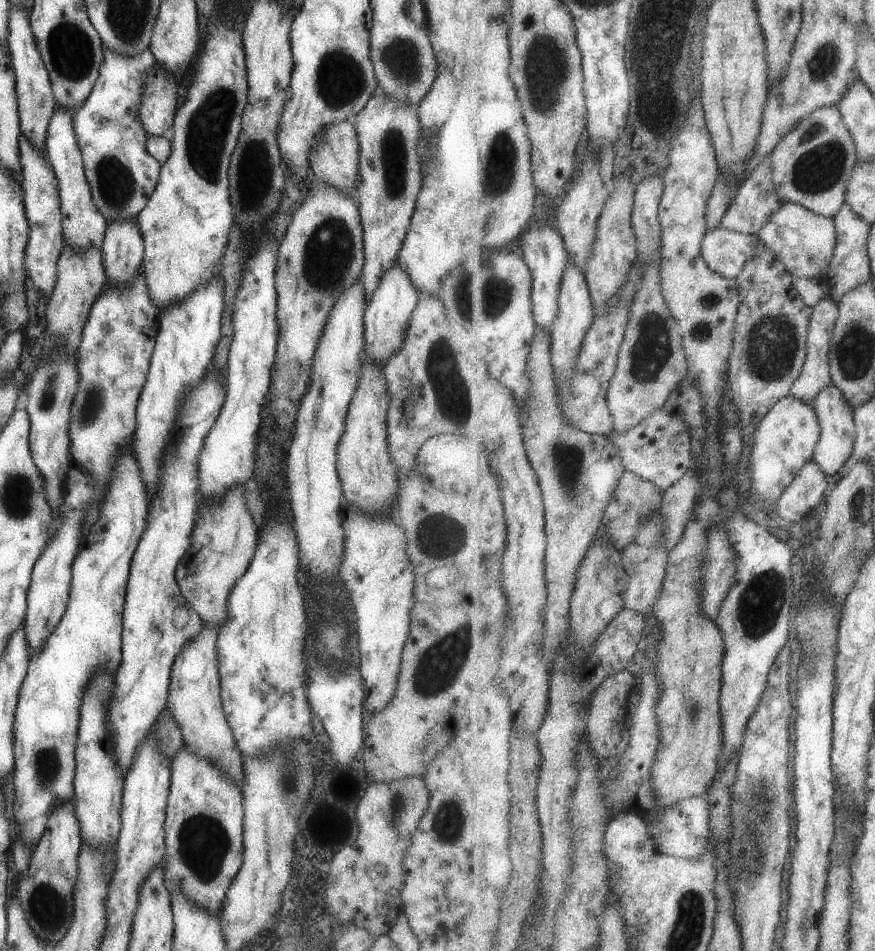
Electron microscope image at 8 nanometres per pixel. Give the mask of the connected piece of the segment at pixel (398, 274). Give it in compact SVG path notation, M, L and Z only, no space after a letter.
M393 263L381 276L377 288L372 292L364 308L362 323L364 324L363 357L373 363L380 363L381 368L391 355L396 353L404 343L404 336L408 329L408 320L417 304L417 290L412 285L409 275L398 265Z

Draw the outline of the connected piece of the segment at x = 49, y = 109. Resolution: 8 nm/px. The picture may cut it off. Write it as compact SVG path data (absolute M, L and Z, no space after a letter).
M10 7L6 47L10 54L11 68L15 77L16 103L18 108L18 127L20 134L39 153L44 152L44 140L49 119L56 106L47 69L38 53L32 32L29 28L29 10Z

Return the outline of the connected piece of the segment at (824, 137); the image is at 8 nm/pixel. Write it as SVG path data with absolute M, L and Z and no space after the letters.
M839 107L812 112L783 137L772 152L774 189L787 203L803 205L819 215L835 218L846 203L847 183L858 164L858 152Z

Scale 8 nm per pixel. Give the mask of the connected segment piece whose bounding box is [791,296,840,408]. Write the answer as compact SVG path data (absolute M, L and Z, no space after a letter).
M827 296L814 309L814 314L810 318L810 330L808 335L808 355L802 375L795 381L791 395L799 400L806 401L814 408L815 401L826 388L834 385L833 376L830 371L830 348L834 330L839 318L838 302Z

